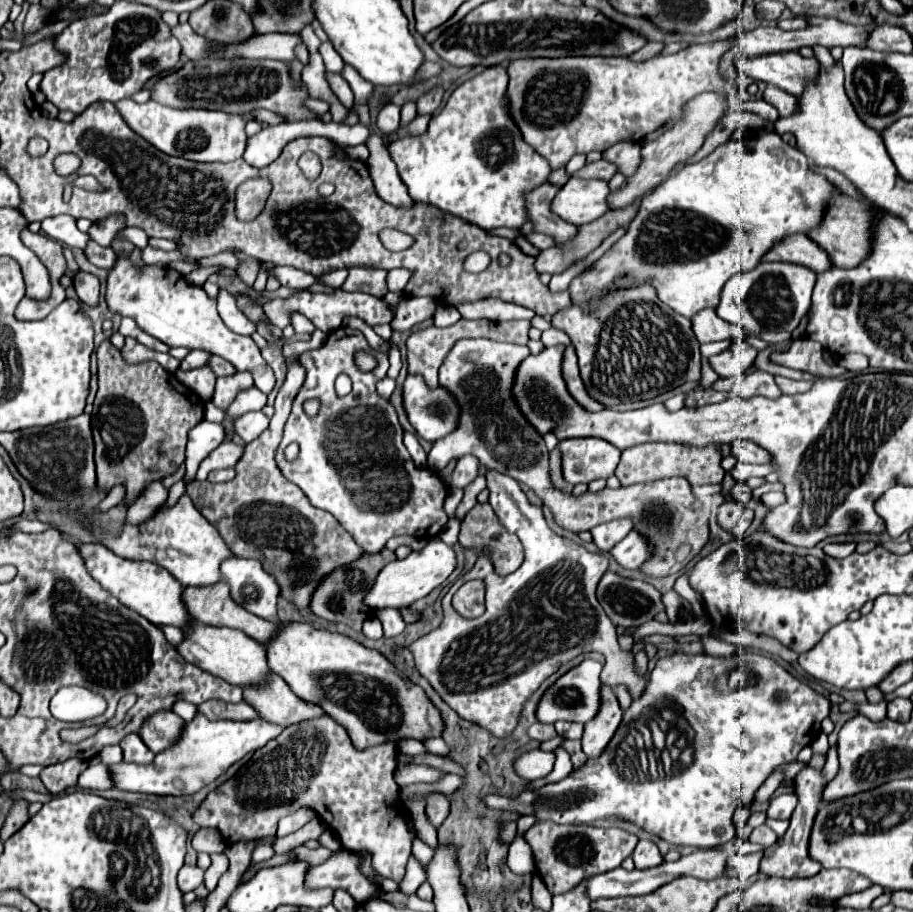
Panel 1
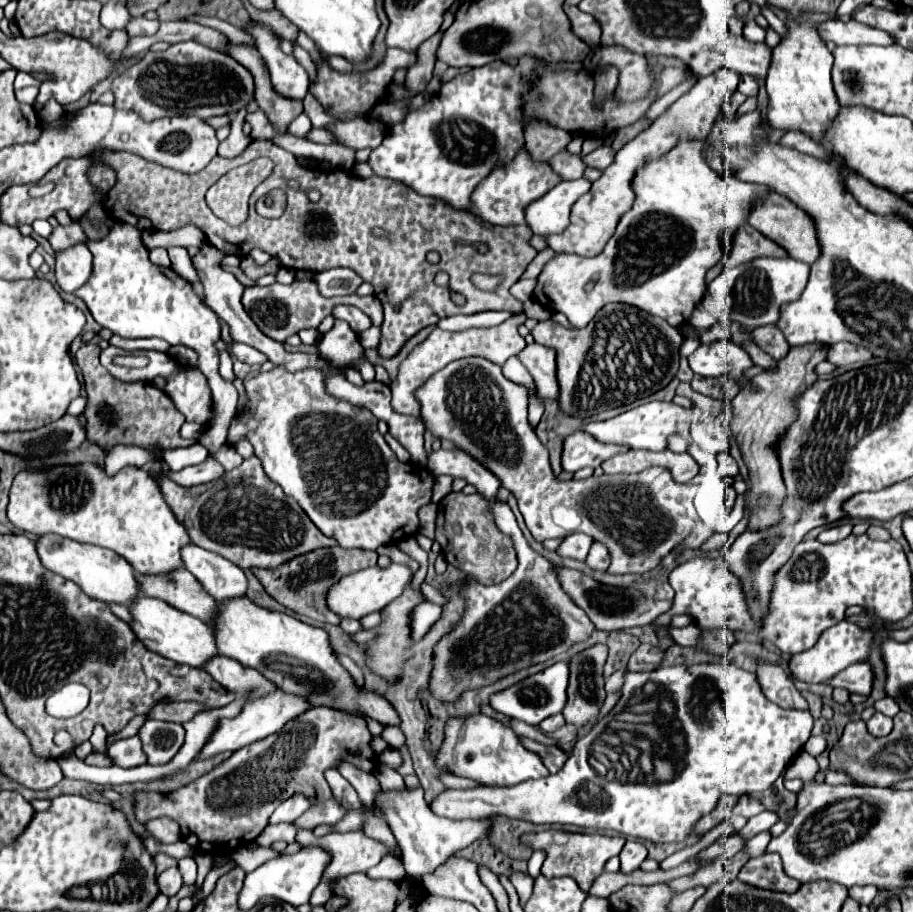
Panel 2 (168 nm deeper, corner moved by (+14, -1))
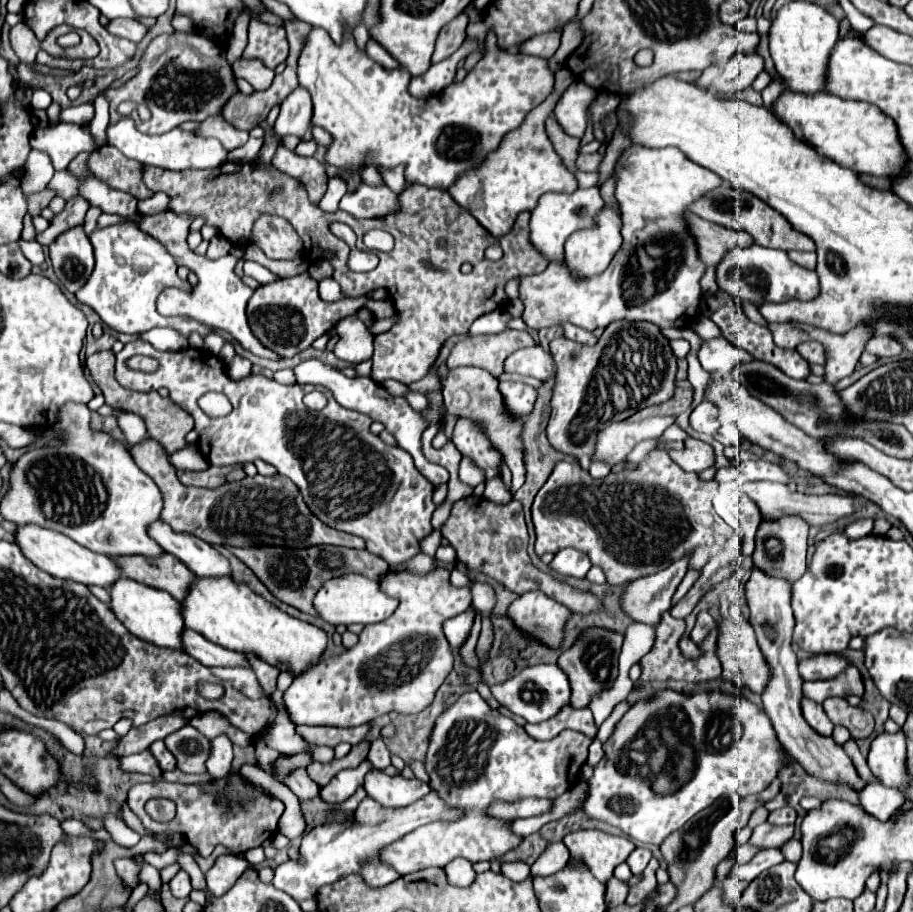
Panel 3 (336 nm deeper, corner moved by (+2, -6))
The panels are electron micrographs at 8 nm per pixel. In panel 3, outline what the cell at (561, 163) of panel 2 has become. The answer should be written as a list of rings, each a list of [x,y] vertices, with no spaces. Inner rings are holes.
[[[550,115],[546,119],[546,133],[548,133],[548,139],[552,141],[556,153],[562,157],[564,165],[570,171],[576,171],[576,157],[578,157],[578,143],[580,143],[580,139],[566,135],[554,115]]]

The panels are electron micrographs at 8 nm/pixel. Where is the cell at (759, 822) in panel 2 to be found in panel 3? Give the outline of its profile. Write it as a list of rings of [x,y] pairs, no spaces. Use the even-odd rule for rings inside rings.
[[[792,807],[774,809],[768,817],[768,823],[772,823],[772,825],[792,825],[794,821],[796,821],[796,811]]]

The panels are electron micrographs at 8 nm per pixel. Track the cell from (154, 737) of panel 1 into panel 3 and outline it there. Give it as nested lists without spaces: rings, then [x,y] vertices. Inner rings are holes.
[[[192,725],[178,729],[166,739],[168,749],[178,761],[178,769],[184,773],[206,773],[206,761],[212,751],[212,743]]]

